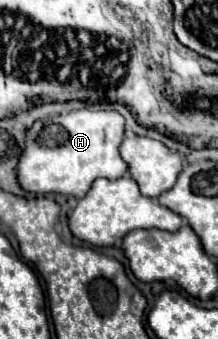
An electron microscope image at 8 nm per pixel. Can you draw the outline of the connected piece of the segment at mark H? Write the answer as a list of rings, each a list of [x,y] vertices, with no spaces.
[[[80,109],[40,121],[26,139],[18,159],[18,185],[34,195],[60,193],[84,197],[94,179],[118,179],[128,171],[128,165],[118,153],[122,135],[124,117],[118,111]]]

